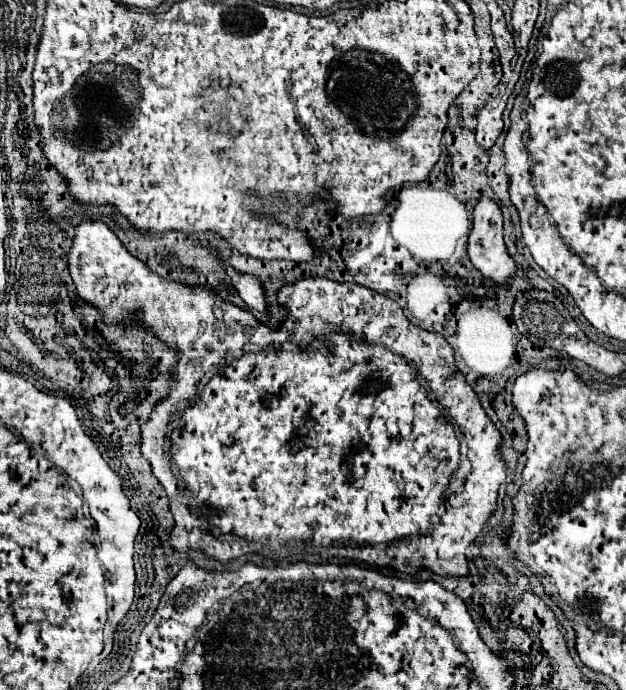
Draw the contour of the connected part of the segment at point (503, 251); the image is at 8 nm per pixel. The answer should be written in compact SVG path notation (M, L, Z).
M481 198L479 204L475 206L475 212L473 212L473 230L469 234L469 248L467 248L467 254L473 262L473 266L489 280L493 280L495 284L499 286L509 286L515 276L517 276L517 264L515 260L511 258L505 242L503 242L503 216L501 216L501 210L499 206L489 200L489 198Z

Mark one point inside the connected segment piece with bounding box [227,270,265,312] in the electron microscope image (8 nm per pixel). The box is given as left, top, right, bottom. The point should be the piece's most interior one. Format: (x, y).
(249, 290)

